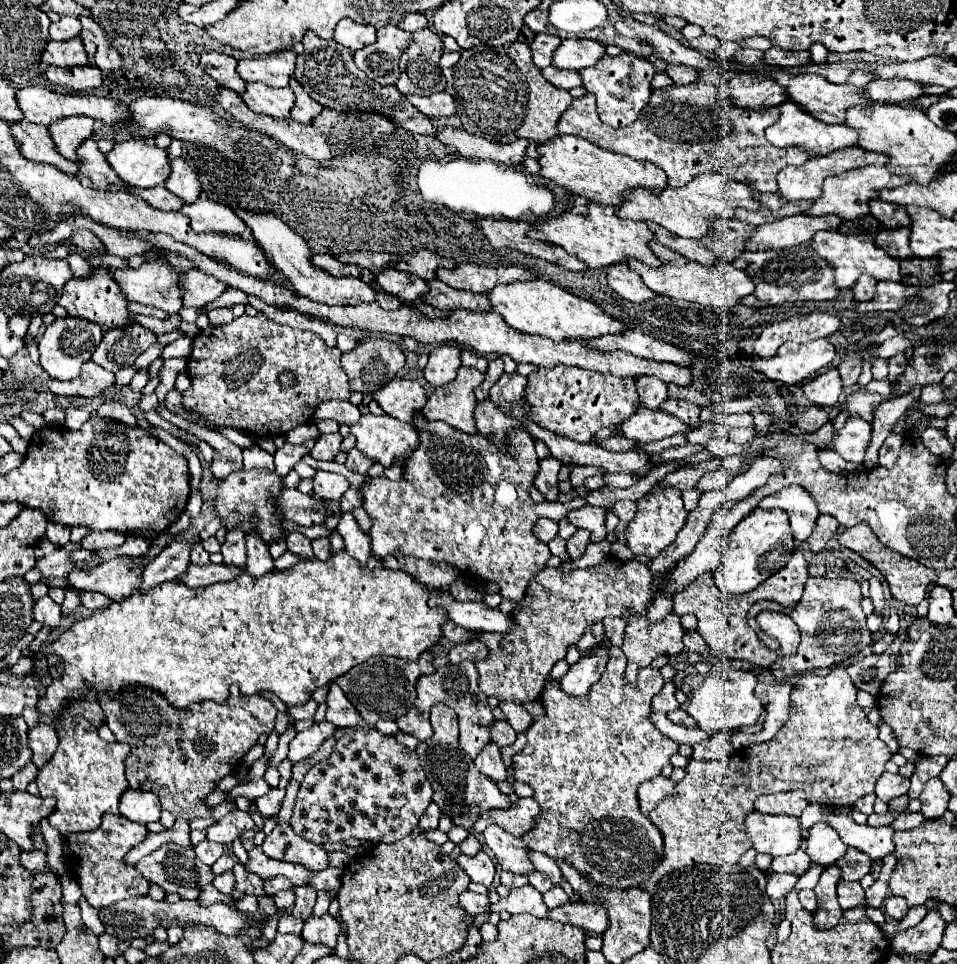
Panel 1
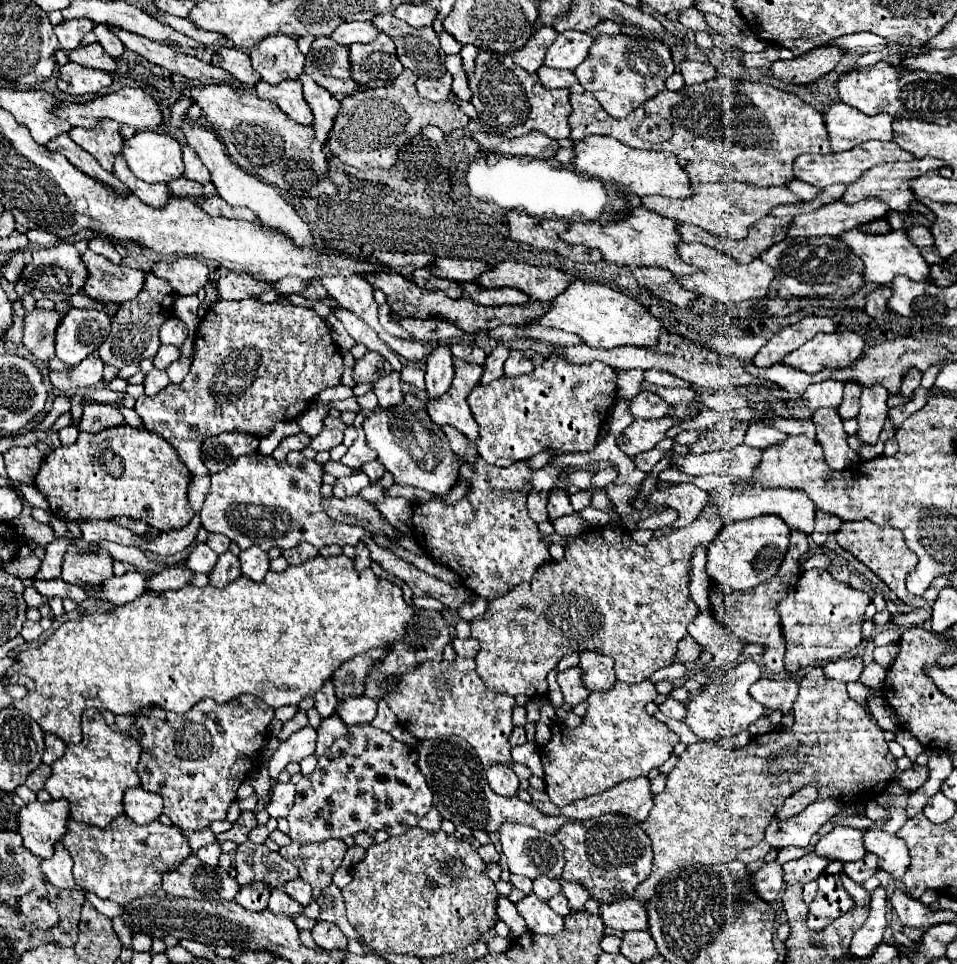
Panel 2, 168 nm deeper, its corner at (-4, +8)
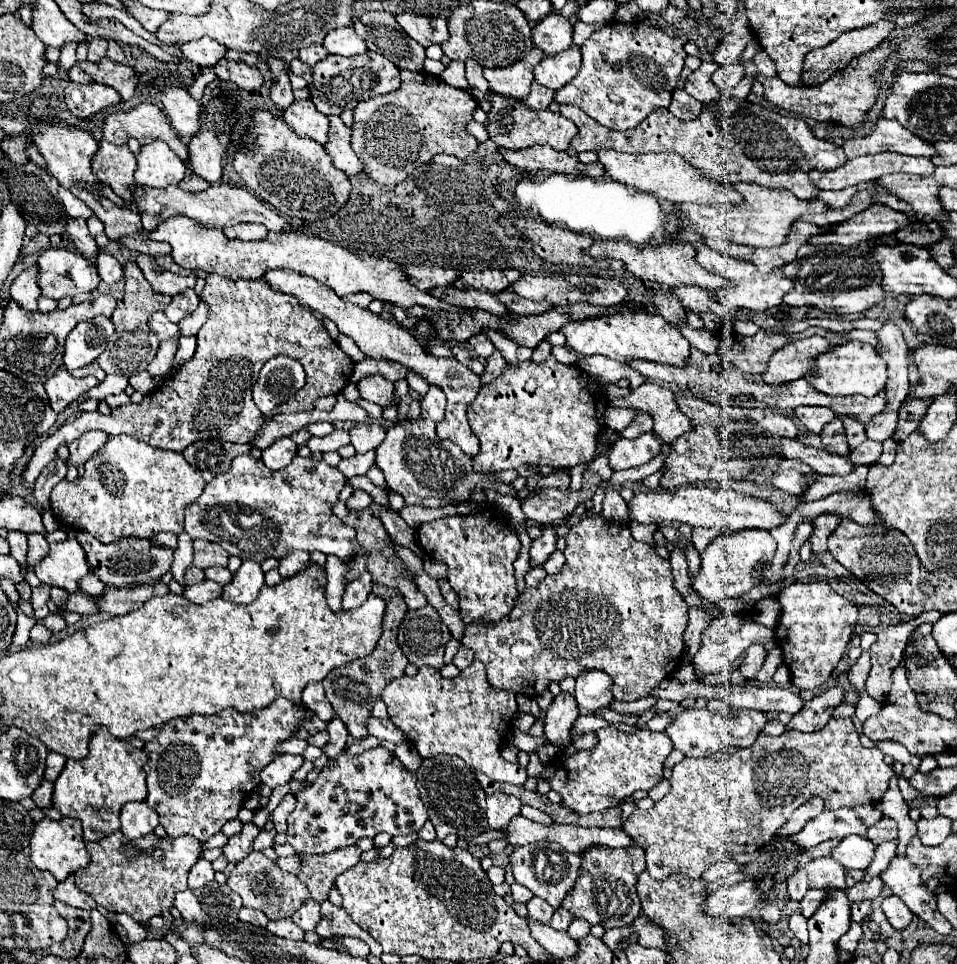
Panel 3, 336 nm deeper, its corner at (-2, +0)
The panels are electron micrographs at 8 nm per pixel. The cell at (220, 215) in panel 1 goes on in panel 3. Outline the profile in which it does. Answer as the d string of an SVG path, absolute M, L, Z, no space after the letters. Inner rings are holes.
M242 222L236 226L226 226L224 234L228 238L238 238L238 240L262 240L266 236L266 228L262 224L252 224L252 222Z

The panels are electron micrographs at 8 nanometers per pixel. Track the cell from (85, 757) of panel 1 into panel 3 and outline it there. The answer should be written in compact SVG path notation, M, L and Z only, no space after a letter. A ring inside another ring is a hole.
M98 728L88 742L88 756L84 760L66 760L64 770L54 782L52 806L70 818L82 820L84 840L98 842L120 828L120 808L132 800L146 798L144 764L148 756L124 740L114 738L106 728Z

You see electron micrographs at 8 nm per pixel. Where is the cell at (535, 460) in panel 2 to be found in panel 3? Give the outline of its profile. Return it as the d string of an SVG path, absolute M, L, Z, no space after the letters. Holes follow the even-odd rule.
M422 416L412 418L412 420L400 420L396 424L392 424L386 430L386 438L384 442L376 448L376 466L384 472L388 488L402 494L406 504L418 504L418 506L426 506L426 508L440 508L444 498L452 500L452 504L458 502L466 502L470 498L470 492L480 486L484 488L488 502L492 502L494 506L500 506L500 510L510 516L512 526L518 530L518 538L522 540L522 556L516 562L516 578L520 582L520 578L524 578L524 574L530 570L530 538L526 534L526 524L524 524L524 514L520 510L520 502L508 496L498 494L492 484L490 478L496 478L500 482L514 482L518 478L516 470L506 470L500 474L476 474L472 470L472 458L468 454L464 454L456 444L452 444L450 440L442 440L436 436L434 430L434 422L426 420Z

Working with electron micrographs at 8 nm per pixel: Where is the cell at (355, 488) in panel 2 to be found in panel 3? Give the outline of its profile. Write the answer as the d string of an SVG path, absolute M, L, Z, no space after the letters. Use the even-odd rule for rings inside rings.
M354 490L352 496L346 500L346 508L348 508L348 510L362 510L362 508L366 508L370 502L372 502L372 496L370 496L368 492L364 492L364 490Z

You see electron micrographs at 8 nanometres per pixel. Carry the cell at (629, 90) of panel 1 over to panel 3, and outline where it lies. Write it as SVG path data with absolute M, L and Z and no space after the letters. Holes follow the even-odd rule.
M632 20L628 24L610 22L582 44L582 68L574 80L556 92L554 100L558 104L582 108L598 124L610 130L630 130L654 108L668 108L684 68L684 44L686 38L652 28L642 20Z

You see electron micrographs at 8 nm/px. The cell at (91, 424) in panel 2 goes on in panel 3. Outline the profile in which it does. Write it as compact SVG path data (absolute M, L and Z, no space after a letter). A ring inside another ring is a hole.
M88 430L84 436L80 436L78 440L74 440L68 448L70 448L70 464L74 466L84 466L84 462L110 438L108 432L100 432L100 430Z

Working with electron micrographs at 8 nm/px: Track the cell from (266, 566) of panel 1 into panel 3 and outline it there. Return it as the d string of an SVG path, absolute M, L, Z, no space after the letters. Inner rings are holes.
M246 560L246 562L242 562L240 570L234 574L230 584L224 586L222 598L232 600L236 604L246 604L258 596L262 586L264 586L264 572L262 572L260 564Z

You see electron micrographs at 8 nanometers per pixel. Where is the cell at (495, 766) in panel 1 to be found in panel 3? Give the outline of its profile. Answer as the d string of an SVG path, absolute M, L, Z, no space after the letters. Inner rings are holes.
M504 792L488 794L486 816L488 816L490 828L494 828L494 830L506 828L506 824L516 814L520 814L520 806L522 806L522 802L516 796L510 796L510 794L504 794Z

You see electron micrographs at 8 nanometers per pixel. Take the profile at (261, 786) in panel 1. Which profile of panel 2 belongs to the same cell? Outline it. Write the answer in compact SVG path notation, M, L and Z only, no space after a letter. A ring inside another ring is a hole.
M310 726L294 732L288 740L284 740L278 750L272 754L270 760L266 760L266 768L272 780L278 780L278 774L286 768L290 762L300 762L302 758L314 754L316 748L316 730Z

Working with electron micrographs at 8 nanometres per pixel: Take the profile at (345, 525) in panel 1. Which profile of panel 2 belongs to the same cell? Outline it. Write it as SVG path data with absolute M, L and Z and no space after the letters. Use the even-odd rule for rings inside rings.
M360 542L360 544L356 546L354 568L356 568L356 570L364 570L364 568L370 568L370 564L372 564L372 560L370 560L370 556L368 556L368 548Z

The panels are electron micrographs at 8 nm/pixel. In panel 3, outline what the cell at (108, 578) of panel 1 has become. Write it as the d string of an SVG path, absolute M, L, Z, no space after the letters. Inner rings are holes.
M68 530L68 540L52 544L50 552L34 568L40 582L64 588L66 592L78 592L80 580L92 572L82 546L78 544L74 530Z

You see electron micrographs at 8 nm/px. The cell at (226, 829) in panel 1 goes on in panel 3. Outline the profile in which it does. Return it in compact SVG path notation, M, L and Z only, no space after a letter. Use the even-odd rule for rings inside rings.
M248 822L248 824L244 824L244 828L242 828L242 832L238 832L236 836L232 836L228 842L226 842L226 846L222 848L224 850L224 856L228 858L228 862L238 862L238 860L242 860L244 856L248 856L250 852L252 852L252 842L254 842L254 838L260 834L260 828L256 826L256 824L252 824L252 822Z

